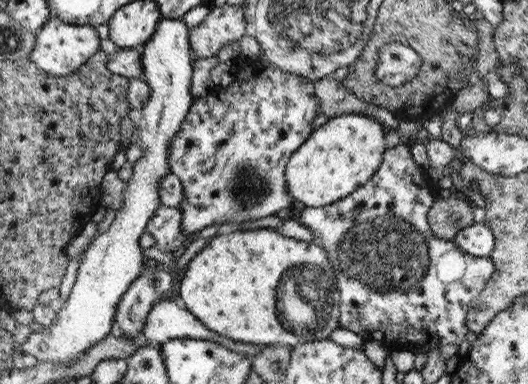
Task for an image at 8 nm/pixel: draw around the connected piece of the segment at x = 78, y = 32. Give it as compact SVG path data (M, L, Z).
M60 17L52 18L47 26L37 35L37 46L33 53L33 60L40 69L59 76L73 75L81 69L102 48L104 29L94 25L70 24Z

